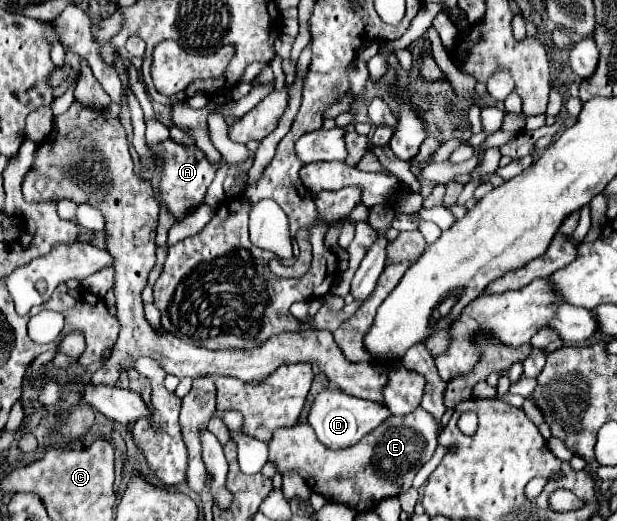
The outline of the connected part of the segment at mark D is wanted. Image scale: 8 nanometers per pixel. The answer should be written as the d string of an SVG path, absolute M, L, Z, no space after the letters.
M321 390L315 400L313 406L309 410L309 424L313 426L317 438L333 450L349 448L353 444L357 444L365 434L369 434L371 430L375 430L385 418L389 418L387 406L375 404L371 400L359 400L355 396L349 396L341 390Z

